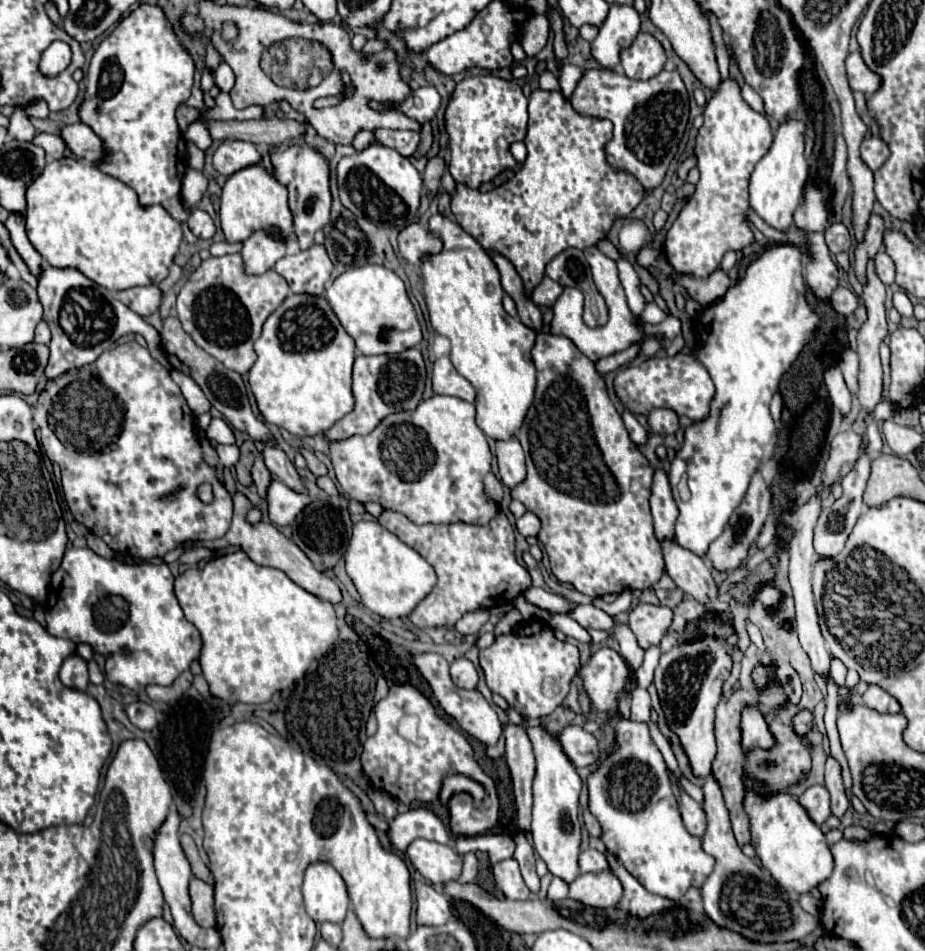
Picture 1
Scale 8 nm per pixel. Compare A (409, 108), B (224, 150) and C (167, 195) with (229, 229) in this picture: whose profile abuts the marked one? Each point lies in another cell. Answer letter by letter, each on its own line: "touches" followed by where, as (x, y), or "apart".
A: apart
B: touches (241, 169)
C: apart

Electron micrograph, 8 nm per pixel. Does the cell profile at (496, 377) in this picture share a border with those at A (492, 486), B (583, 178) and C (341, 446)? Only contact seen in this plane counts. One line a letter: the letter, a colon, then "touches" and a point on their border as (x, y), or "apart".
A: apart
B: touches (469, 234)
C: touches (477, 423)

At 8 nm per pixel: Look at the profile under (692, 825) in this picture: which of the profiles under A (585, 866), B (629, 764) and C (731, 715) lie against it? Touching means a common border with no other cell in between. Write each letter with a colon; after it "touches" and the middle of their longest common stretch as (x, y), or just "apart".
A: apart
B: touches (683, 822)
C: apart

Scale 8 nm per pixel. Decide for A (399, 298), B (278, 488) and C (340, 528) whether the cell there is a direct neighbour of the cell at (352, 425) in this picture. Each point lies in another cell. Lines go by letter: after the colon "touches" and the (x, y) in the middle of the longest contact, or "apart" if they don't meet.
A: touches (388, 354)
B: apart
C: apart

